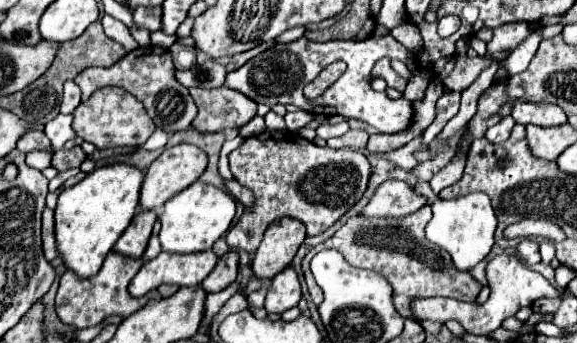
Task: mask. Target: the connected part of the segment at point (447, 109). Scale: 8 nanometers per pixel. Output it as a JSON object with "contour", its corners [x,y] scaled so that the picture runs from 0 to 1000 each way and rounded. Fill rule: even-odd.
{"contour":[[[782,265],[768,274],[764,289],[757,294],[757,341],[754,341],[754,353],[733,382],[733,394],[730,394],[733,423],[744,423],[744,417],[754,405],[754,394],[775,364],[775,353],[778,353],[782,341],[789,341],[795,321],[797,286],[799,277],[795,268]]]}

